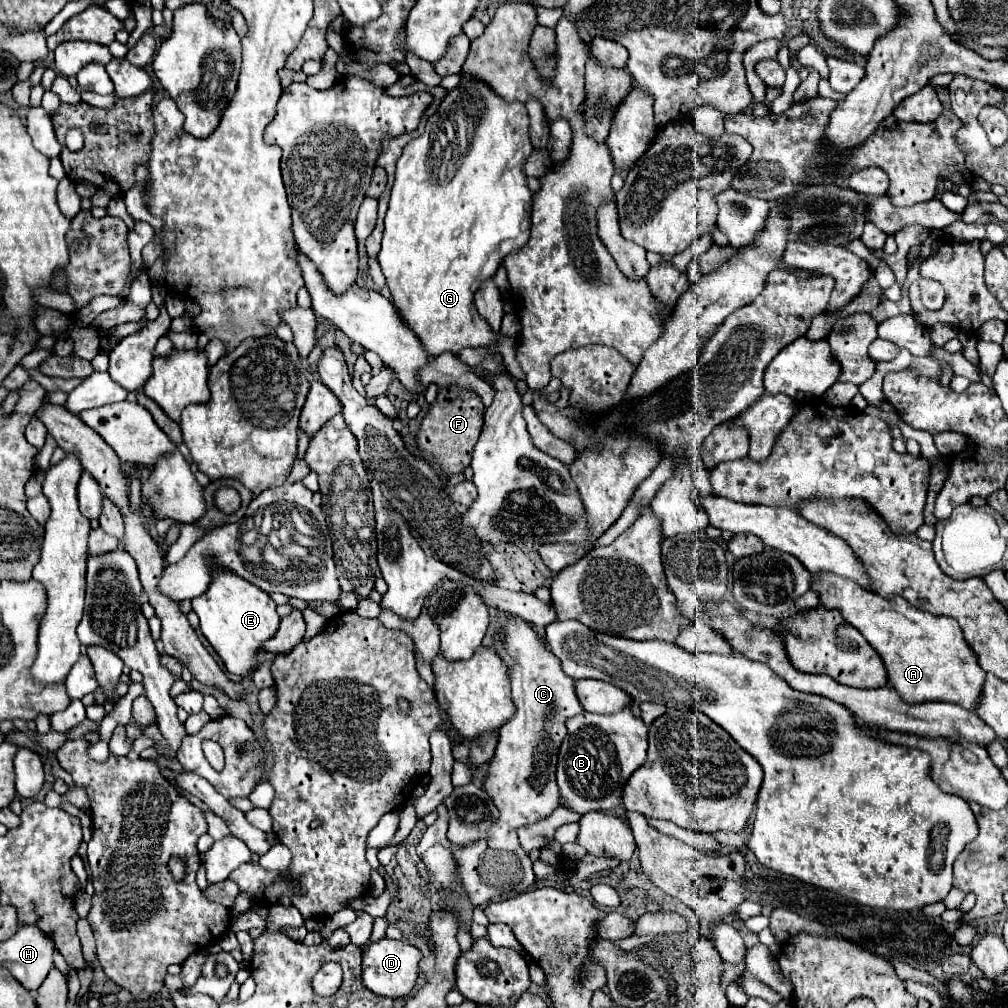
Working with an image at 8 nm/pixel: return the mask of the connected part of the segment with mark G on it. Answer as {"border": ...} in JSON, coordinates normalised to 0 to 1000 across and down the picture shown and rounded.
{"border":[[[457,79],[457,89],[447,89],[432,115],[426,117],[420,135],[408,139],[392,171],[382,230],[376,250],[378,268],[394,312],[416,333],[422,351],[432,355],[439,349],[455,351],[461,343],[479,343],[493,338],[504,369],[521,378],[512,358],[511,337],[487,329],[471,308],[469,292],[481,276],[487,276],[495,260],[525,238],[527,190],[521,181],[519,163],[529,145],[525,139],[525,113],[517,101],[501,101],[485,85],[473,79]]]}

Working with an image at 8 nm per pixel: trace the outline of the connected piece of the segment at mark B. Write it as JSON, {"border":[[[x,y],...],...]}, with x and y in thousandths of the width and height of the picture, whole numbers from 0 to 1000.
{"border":[[[622,698],[616,706],[610,708],[586,708],[576,706],[576,710],[568,710],[563,714],[563,730],[555,742],[555,756],[553,756],[553,780],[557,790],[564,796],[566,804],[574,808],[582,808],[586,804],[602,806],[616,798],[616,786],[622,778],[624,770],[640,756],[642,746],[642,720],[636,712],[628,708],[626,698]]]}

